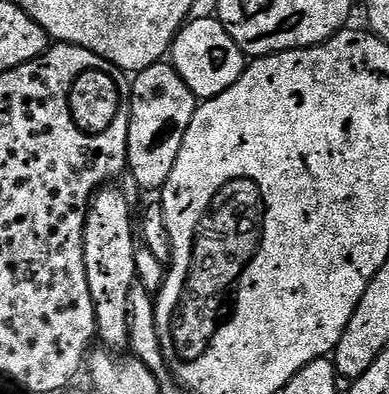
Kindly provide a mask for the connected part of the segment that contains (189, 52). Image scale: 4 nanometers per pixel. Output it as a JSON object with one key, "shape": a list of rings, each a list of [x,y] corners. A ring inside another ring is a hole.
{"shape":[[[218,16],[196,21],[188,20],[171,44],[169,61],[199,99],[216,97],[233,87],[233,83],[237,83],[245,68],[245,54],[231,38],[226,25]]]}

